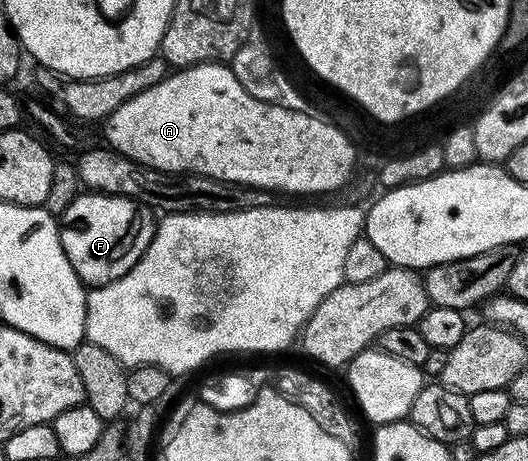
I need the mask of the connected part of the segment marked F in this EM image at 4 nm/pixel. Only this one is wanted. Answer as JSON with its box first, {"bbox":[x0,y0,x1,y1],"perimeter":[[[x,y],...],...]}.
{"bbox":[60,190,156,285],"perimeter":[[[89,190],[81,194],[60,215],[60,242],[83,285],[111,284],[132,270],[152,242],[156,216],[153,211],[143,210],[139,201],[126,196],[105,196],[103,192]]]}

